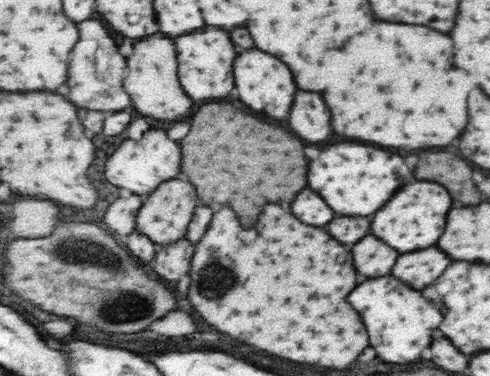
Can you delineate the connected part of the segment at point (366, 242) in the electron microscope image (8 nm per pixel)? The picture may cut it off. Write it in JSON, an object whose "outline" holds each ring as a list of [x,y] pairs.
{"outline":[[[373,236],[361,238],[357,244],[353,244],[351,252],[355,252],[355,268],[359,268],[359,274],[367,278],[389,274],[397,258],[397,252],[393,248],[385,246]]]}

